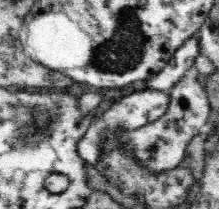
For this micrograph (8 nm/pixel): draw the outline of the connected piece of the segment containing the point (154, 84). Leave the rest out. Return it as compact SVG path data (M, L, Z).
M196 33L174 52L162 71L146 80L146 89L169 93L188 71L193 70L194 60L200 55L200 43L198 43L198 33Z

